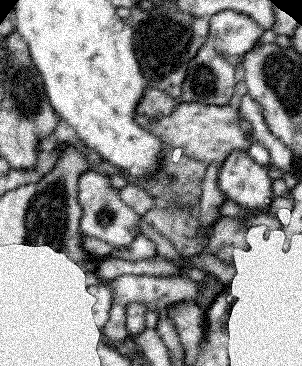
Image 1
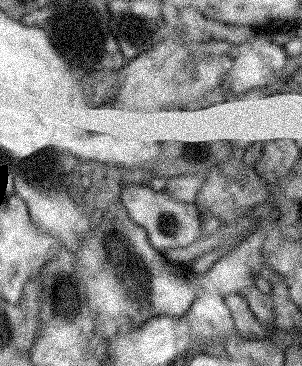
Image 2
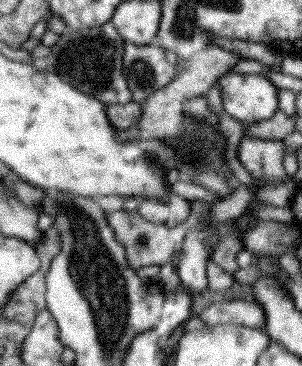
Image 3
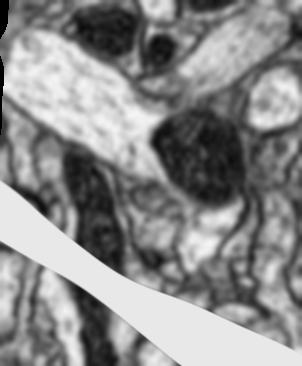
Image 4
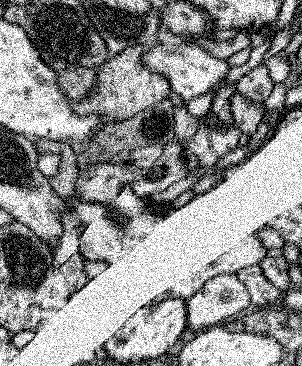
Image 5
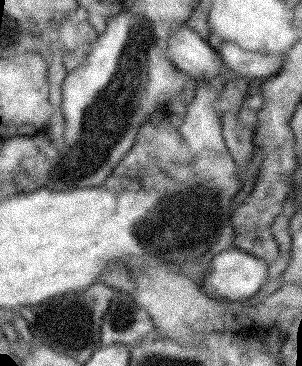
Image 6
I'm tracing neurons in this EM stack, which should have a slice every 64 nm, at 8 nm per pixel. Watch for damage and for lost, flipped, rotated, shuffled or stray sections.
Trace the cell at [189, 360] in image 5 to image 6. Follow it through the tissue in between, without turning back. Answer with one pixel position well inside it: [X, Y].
[256, 20]

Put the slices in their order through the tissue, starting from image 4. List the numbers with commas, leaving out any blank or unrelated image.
4, 6, 3, 1, 2, 5

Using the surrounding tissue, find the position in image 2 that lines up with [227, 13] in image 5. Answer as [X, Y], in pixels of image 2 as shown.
[246, 12]

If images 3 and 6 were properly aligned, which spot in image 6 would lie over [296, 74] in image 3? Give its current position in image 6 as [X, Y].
[275, 307]

